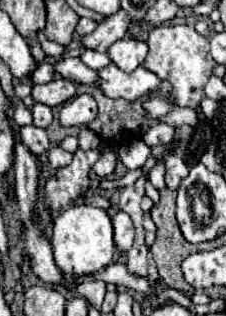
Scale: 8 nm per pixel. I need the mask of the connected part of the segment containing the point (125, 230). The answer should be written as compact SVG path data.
M119 210L115 214L115 218L113 218L113 232L115 232L115 246L119 250L117 262L119 264L125 264L125 254L127 254L127 250L133 244L135 230L133 230L133 222L131 222L129 214L125 214L123 210Z

